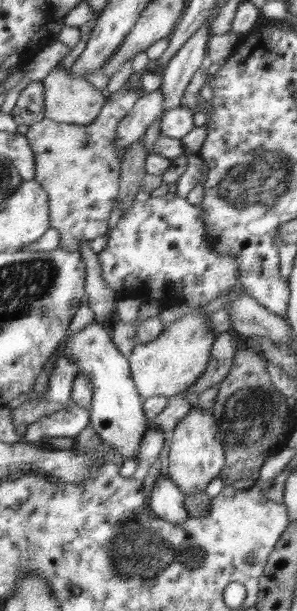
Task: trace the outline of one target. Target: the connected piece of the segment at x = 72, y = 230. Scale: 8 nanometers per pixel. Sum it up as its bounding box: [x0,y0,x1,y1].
[24,81,144,252]

